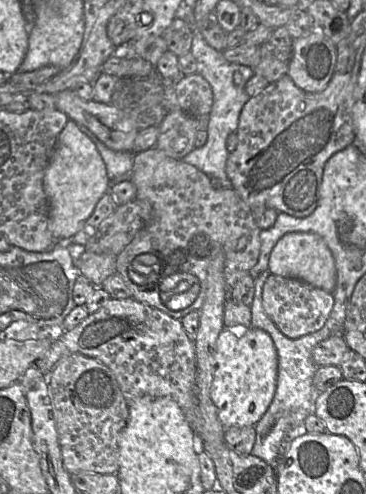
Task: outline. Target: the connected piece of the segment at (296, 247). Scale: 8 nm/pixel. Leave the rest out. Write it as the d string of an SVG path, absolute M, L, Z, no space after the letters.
M291 232L283 236L271 251L268 271L272 275L304 281L331 294L337 283L337 270L332 252L324 239L315 233Z

